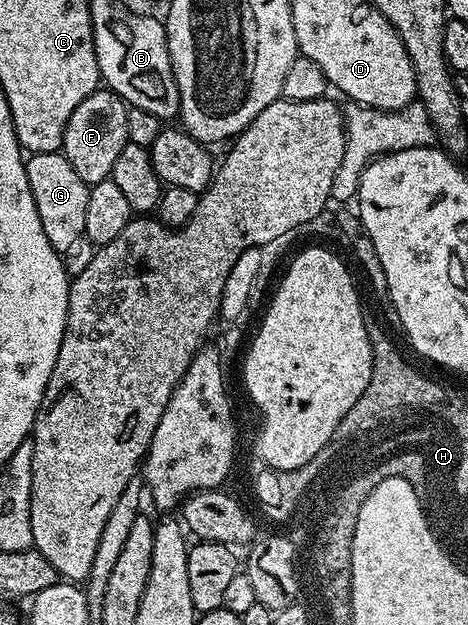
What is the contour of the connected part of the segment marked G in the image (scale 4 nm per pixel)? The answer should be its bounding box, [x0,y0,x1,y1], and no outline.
[26,151,90,253]

